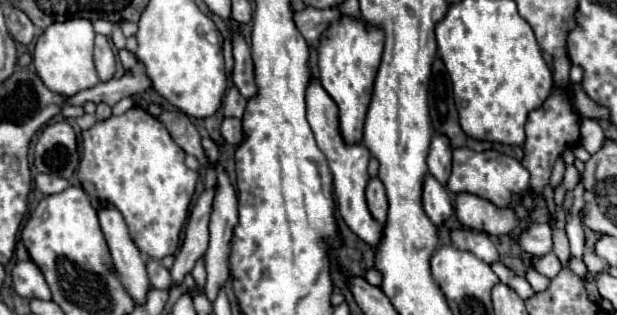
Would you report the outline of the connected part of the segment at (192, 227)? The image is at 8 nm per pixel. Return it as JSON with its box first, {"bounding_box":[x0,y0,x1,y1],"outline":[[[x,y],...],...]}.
{"bounding_box":[171,190,215,286],"outline":[[[205,190],[195,208],[191,210],[187,228],[185,228],[185,240],[183,246],[179,250],[179,254],[175,256],[175,264],[171,268],[171,280],[173,286],[181,286],[183,278],[187,274],[191,274],[195,262],[199,258],[203,258],[203,254],[207,252],[209,246],[209,216],[211,216],[211,204],[213,204],[213,196],[215,190]]]}

